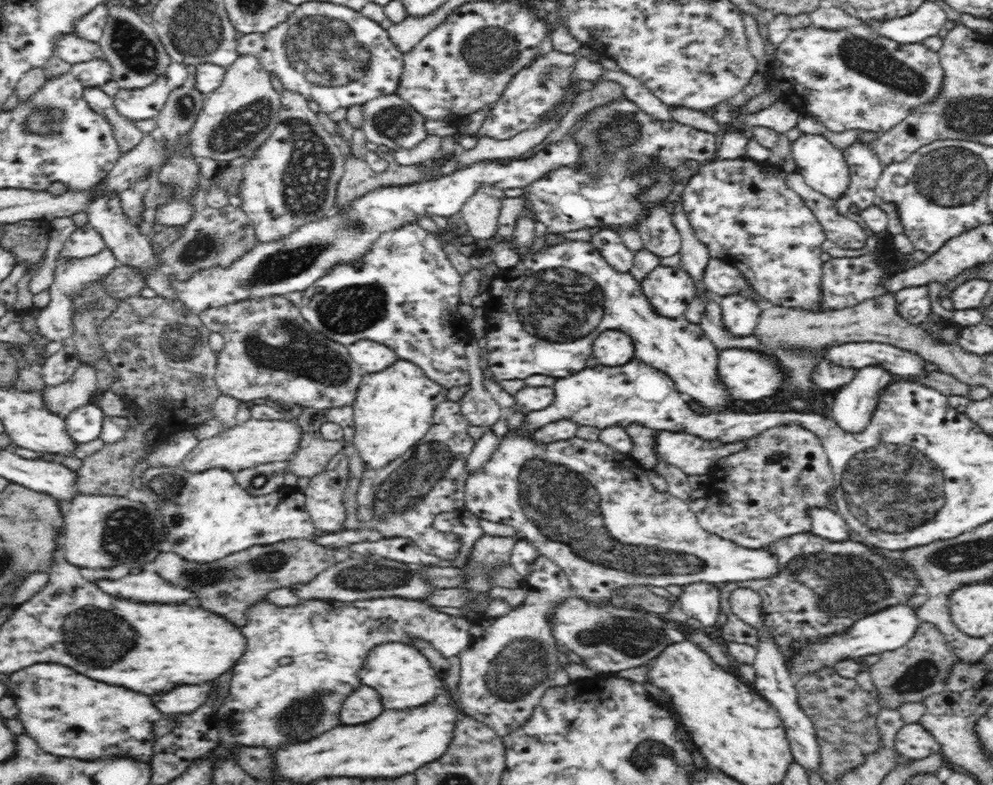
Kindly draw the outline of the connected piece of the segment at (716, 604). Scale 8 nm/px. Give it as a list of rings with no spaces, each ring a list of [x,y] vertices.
[[[708,582],[684,586],[677,603],[686,616],[700,620],[704,626],[714,626],[720,616],[720,592]]]

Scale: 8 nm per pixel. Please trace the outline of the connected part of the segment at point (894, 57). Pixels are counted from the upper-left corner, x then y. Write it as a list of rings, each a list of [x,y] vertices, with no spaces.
[[[866,22],[844,30],[824,30],[809,25],[793,30],[772,58],[781,80],[775,84],[783,91],[783,99],[799,114],[816,118],[832,132],[866,130],[884,133],[905,120],[915,109],[932,103],[942,90],[944,69],[939,55],[923,44],[898,44],[872,31]]]

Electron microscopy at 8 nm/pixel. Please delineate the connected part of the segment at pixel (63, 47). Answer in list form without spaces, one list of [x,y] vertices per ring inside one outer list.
[[[74,33],[61,35],[56,50],[56,55],[71,65],[103,58],[103,51],[98,43],[86,41]]]

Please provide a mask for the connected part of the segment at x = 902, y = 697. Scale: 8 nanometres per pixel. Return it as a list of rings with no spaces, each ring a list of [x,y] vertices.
[[[922,621],[914,636],[900,648],[880,653],[880,660],[869,668],[879,706],[899,709],[901,704],[922,703],[928,696],[946,690],[946,679],[959,658],[949,649],[935,624]]]

